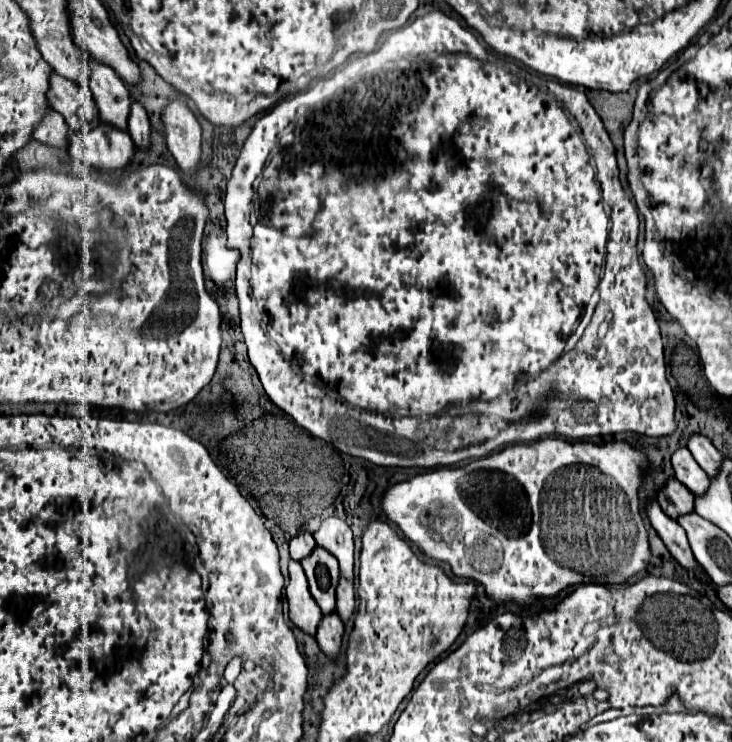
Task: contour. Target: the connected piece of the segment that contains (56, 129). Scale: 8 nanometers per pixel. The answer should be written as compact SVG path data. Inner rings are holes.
M47 110L45 116L41 118L41 122L35 126L33 130L33 138L39 142L45 142L49 146L67 146L67 132L69 126L65 124L65 118L55 112L55 110Z

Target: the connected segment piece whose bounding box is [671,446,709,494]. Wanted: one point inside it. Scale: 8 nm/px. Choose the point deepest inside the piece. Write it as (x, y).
(687, 471)

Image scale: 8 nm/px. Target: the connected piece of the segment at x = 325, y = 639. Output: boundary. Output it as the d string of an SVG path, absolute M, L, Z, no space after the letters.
M337 612L325 614L317 626L317 642L321 650L329 656L337 656L339 646L341 646L341 636L343 636L343 620L339 618Z

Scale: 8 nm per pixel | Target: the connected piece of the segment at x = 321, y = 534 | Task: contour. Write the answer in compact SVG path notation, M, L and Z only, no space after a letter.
M329 516L321 522L313 538L339 560L341 574L345 578L353 578L353 534L347 522L337 516Z

